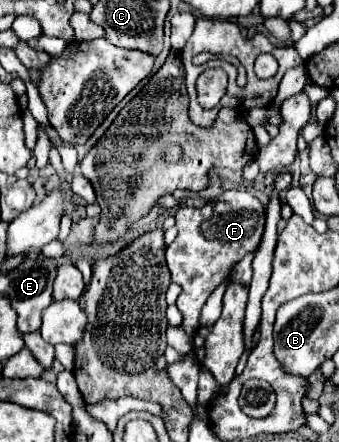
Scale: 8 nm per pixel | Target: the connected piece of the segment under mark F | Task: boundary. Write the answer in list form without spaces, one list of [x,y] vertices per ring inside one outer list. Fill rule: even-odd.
[[[225,190],[201,208],[177,208],[175,218],[179,234],[173,244],[169,244],[165,256],[171,280],[183,288],[177,298],[177,308],[183,314],[183,330],[193,336],[199,328],[199,314],[209,294],[229,276],[233,264],[247,252],[257,250],[265,228],[265,208],[247,190]],[[221,202],[227,202],[227,206],[221,206]]]

